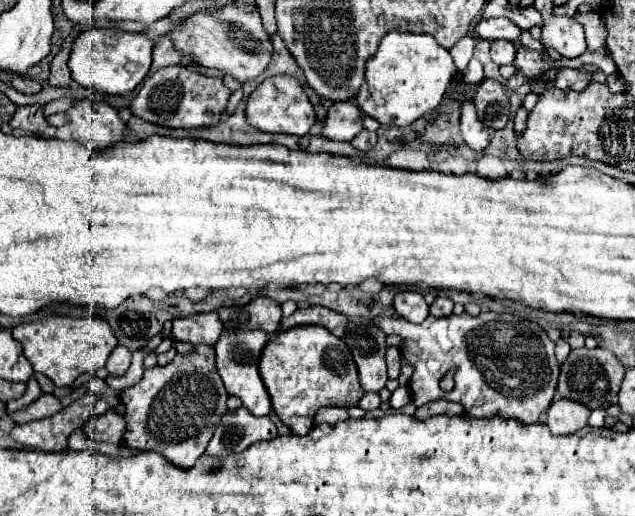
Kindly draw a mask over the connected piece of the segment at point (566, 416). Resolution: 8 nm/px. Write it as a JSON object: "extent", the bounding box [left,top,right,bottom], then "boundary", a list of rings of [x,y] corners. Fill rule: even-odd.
{"extent":[546,399,590,435],"boundary":[[[558,399],[550,405],[546,413],[546,425],[552,435],[570,435],[588,425],[590,411],[580,403],[572,403],[572,399]]]}

